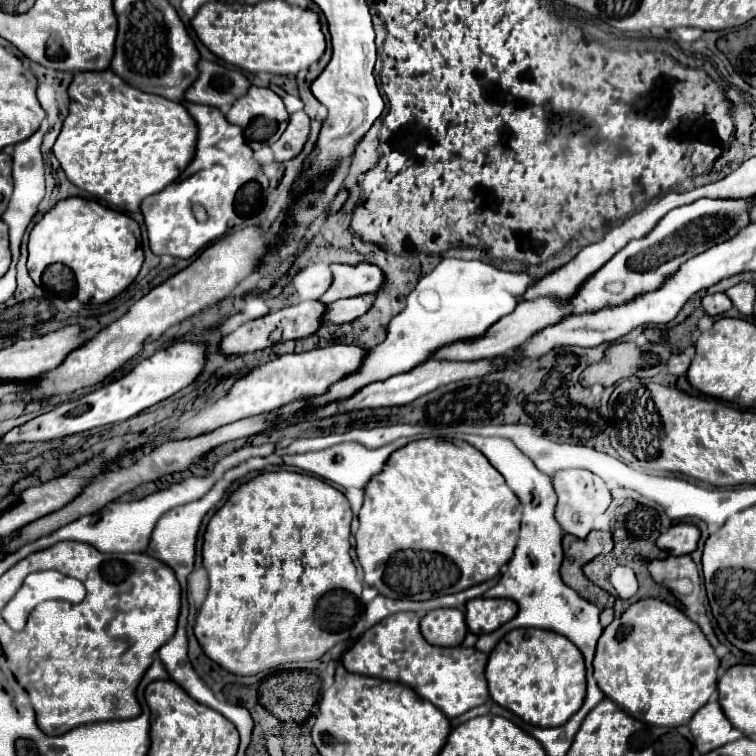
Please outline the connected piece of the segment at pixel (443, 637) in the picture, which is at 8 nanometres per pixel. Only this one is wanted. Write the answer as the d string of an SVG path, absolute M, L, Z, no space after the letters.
M440 608L428 612L420 622L420 630L424 638L436 646L458 646L468 634L464 612L458 608Z

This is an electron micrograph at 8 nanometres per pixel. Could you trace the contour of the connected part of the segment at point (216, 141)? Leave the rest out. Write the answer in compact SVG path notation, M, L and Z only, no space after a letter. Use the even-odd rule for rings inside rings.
M186 100L182 104L198 124L196 154L186 166L184 174L180 174L162 192L148 196L140 204L140 212L144 216L150 248L154 254L190 258L264 208L268 178L262 172L262 166L254 160L250 146L246 146L242 130L226 122L226 116L218 108L198 106ZM194 204L200 204L208 212L206 222L198 222L194 218Z

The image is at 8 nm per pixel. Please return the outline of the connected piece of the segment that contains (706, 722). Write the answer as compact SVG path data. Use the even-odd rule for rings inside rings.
M716 700L704 704L694 718L690 720L690 732L694 736L694 744L698 746L700 754L712 752L728 742L728 734L732 730L732 724L726 720L726 714L722 712L720 704Z

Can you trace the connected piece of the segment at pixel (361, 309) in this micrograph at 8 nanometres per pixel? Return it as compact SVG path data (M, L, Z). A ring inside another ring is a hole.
M358 296L358 298L344 298L338 300L334 304L326 306L326 318L322 318L322 322L332 322L332 324L344 324L344 322L352 322L358 316L362 316L370 306Z

